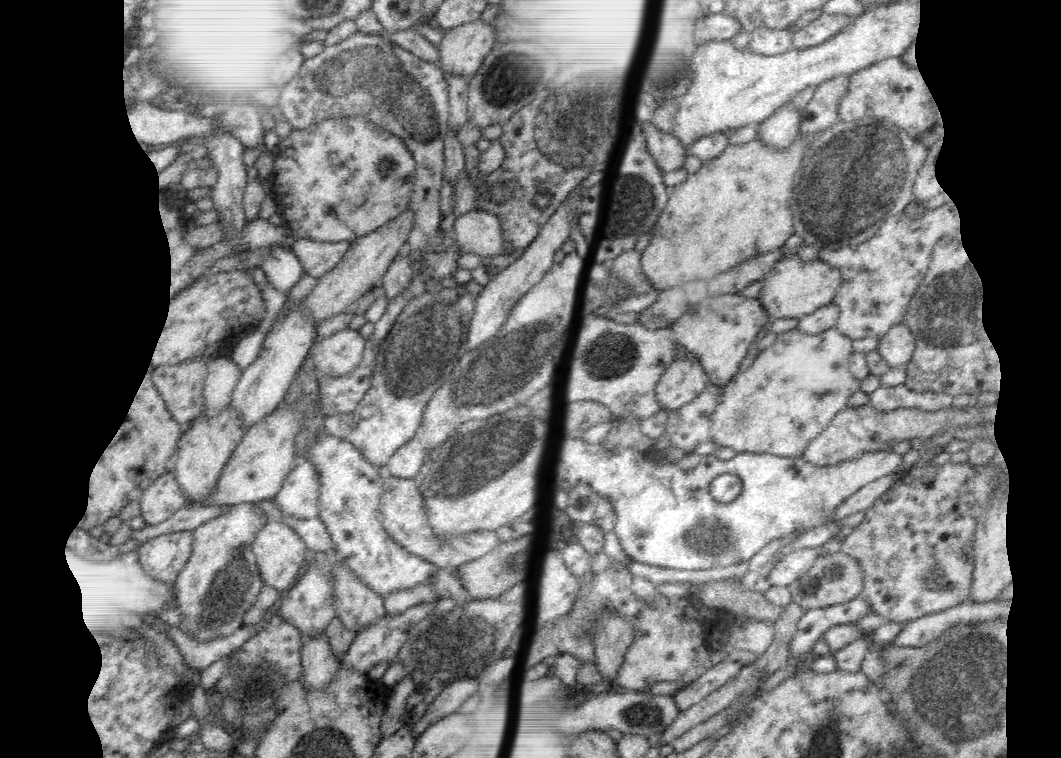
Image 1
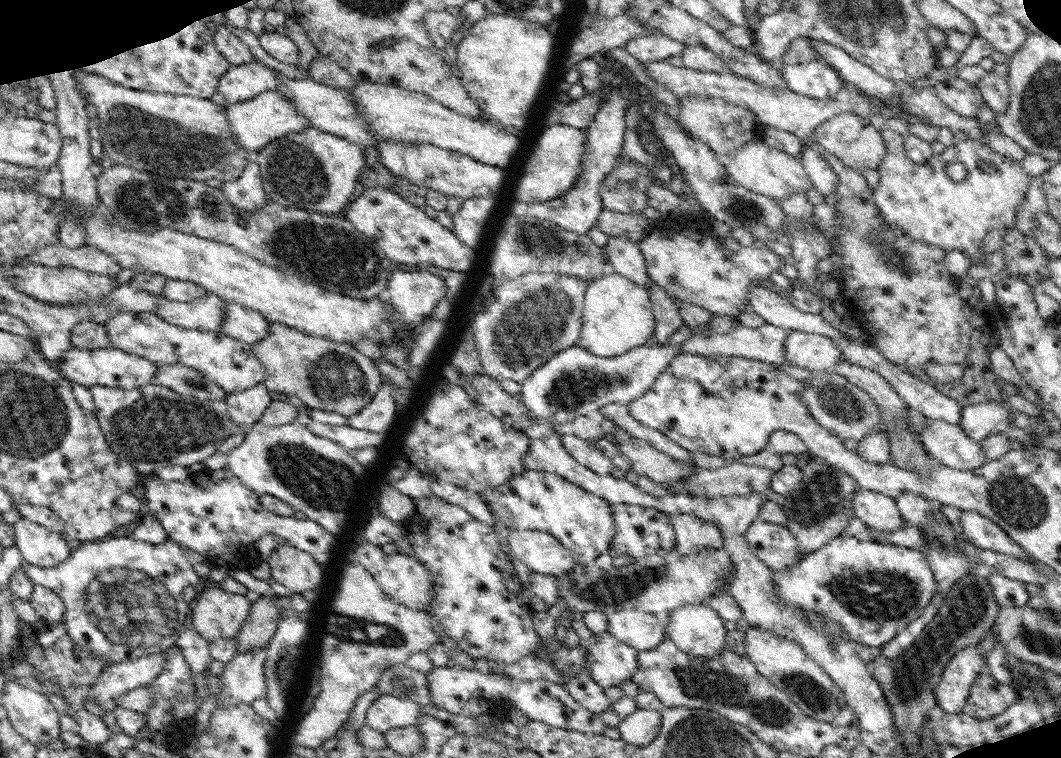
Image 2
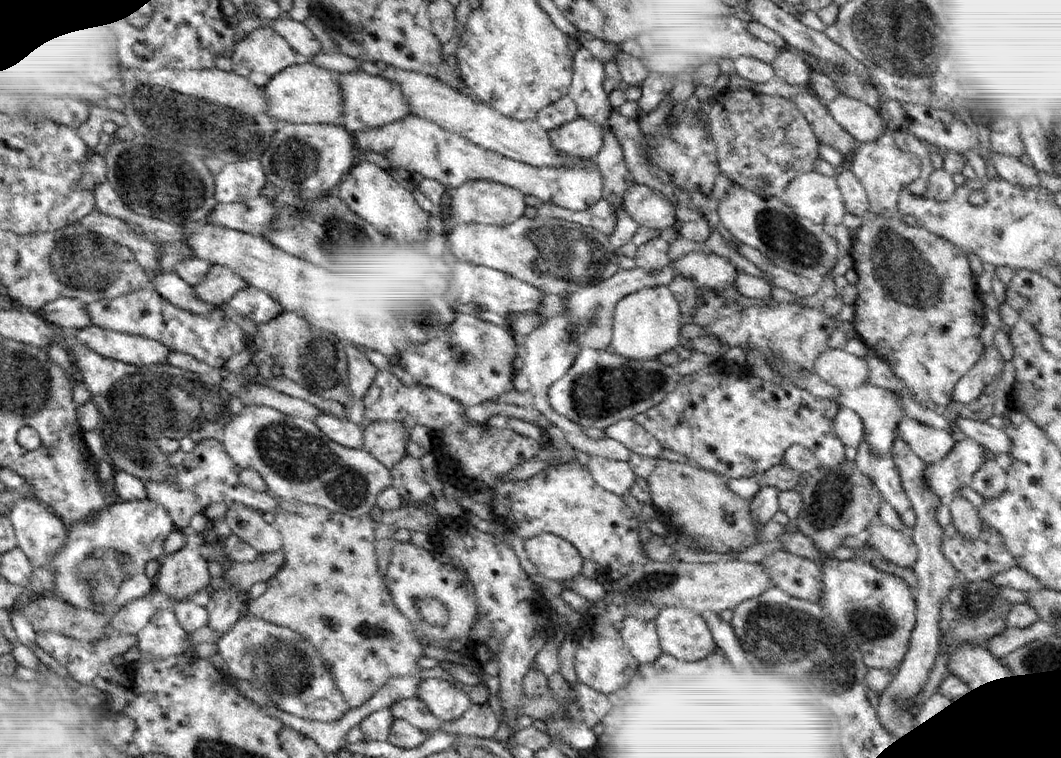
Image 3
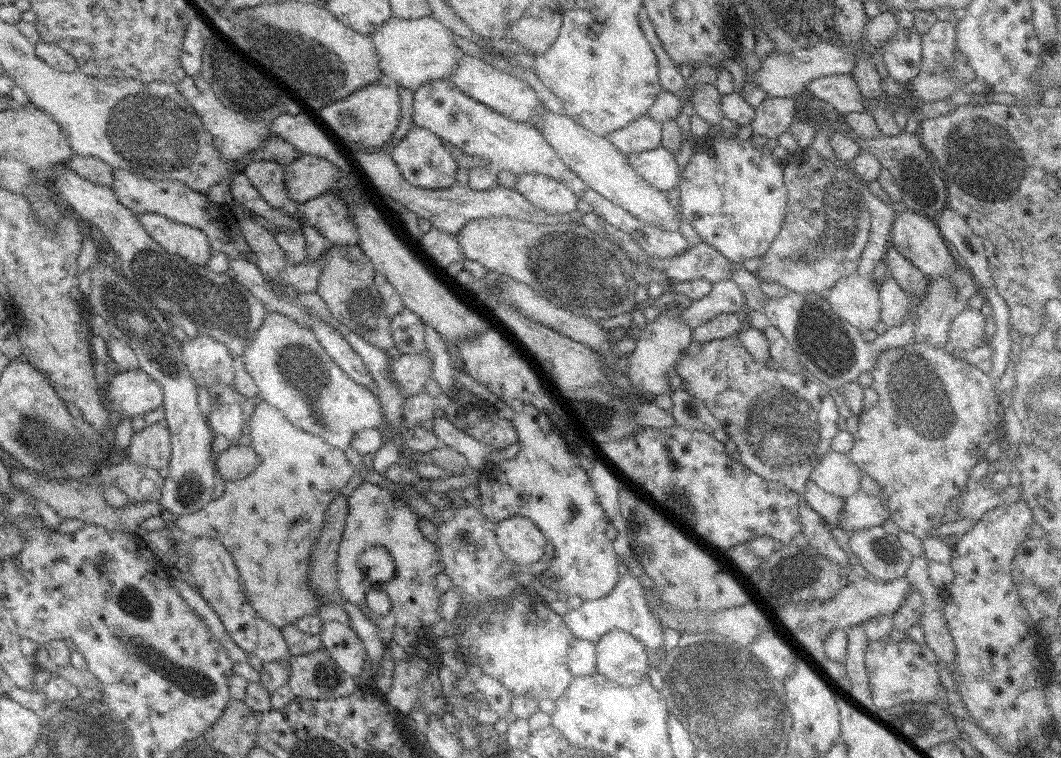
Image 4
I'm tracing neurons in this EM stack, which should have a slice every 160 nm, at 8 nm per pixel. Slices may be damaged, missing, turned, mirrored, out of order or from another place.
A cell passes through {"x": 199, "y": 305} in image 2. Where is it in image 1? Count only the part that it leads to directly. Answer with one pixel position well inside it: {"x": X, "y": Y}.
{"x": 356, "y": 603}

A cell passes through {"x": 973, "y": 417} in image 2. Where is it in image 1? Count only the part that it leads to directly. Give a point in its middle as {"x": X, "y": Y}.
{"x": 732, "y": 87}

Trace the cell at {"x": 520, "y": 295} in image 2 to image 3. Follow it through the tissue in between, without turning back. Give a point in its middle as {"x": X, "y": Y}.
{"x": 552, "y": 348}

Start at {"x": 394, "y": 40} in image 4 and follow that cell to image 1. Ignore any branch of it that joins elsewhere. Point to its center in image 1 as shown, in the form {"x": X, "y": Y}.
{"x": 204, "y": 450}

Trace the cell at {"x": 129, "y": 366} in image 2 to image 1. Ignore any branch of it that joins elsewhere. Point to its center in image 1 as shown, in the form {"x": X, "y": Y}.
{"x": 441, "y": 739}

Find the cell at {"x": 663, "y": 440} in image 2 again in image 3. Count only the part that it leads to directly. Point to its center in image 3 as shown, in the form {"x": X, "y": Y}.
{"x": 637, "y": 438}

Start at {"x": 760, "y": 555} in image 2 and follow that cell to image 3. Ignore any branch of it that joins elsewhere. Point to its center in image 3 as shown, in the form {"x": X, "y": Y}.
{"x": 801, "y": 578}

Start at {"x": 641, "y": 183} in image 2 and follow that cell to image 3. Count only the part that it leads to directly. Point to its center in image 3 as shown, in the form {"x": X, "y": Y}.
{"x": 644, "y": 204}

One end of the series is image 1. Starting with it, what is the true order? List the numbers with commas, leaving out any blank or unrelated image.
1, 4, 3, 2

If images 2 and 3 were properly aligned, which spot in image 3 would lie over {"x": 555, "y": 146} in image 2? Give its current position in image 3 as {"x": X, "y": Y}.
{"x": 596, "y": 160}

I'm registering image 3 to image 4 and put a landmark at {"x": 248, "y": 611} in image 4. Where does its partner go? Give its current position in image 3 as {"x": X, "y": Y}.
{"x": 324, "y": 686}

